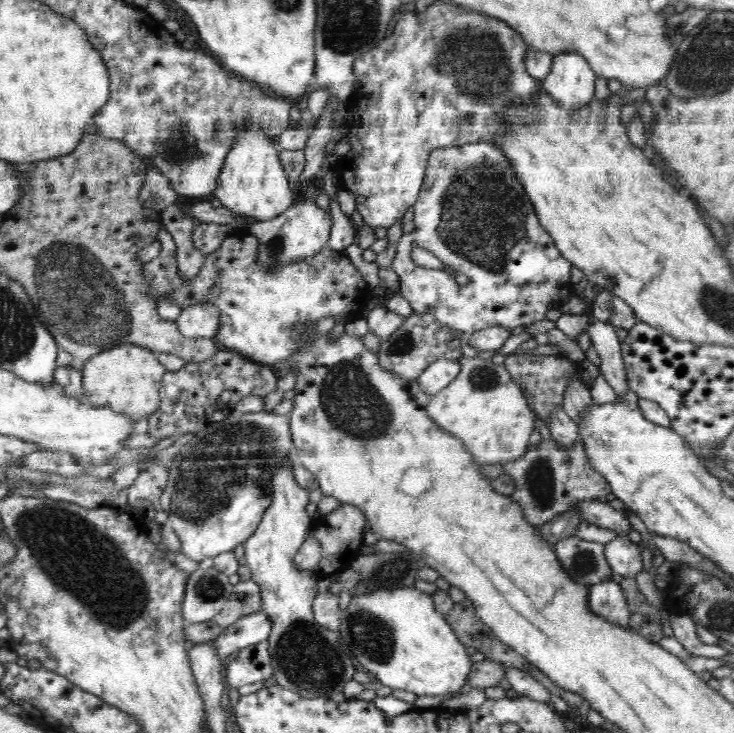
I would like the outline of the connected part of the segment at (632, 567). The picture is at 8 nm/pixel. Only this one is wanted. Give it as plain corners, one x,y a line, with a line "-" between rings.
621,536
604,546
608,565
616,579
634,578
643,570
641,548
628,537

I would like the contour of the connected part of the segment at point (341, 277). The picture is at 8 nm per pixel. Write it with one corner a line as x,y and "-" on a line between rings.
228,236
215,251
204,256
203,264
193,280
184,280
178,273
177,246
174,246
174,239
162,240
161,248
162,252
160,251
154,260
142,264
143,282
147,284
148,292
144,295
149,295
156,303
167,296
180,308
190,307
190,304
213,304
220,308
219,329
215,336
218,344
224,349
269,366
286,360
299,345
299,332
296,328
300,328
300,324
316,322
327,316
334,317
336,321
343,320
347,324
362,316
368,301
371,300
371,292
374,291
354,267
346,251
334,250
328,247
328,243
314,256
266,271
258,261
258,239
255,236
246,236
246,240
238,236

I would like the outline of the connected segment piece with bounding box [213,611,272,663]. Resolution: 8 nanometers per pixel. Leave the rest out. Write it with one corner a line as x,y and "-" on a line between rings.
260,612
241,616
234,624
213,640
218,659
226,663
239,650
257,642
266,641
272,628
272,619

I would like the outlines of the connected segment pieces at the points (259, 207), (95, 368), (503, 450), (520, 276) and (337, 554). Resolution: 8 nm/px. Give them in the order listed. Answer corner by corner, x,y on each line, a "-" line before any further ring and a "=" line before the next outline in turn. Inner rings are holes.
247,117
247,125
245,128
238,128
238,132
233,138
233,143
223,160
222,172
218,178
218,188
214,195
224,207
249,222
257,223
273,219
294,204
297,192
285,174
284,166
278,157
278,148
279,146
274,144
274,140
270,139
270,136
266,136
266,132
262,131
262,128
258,128
257,124
251,124
250,117
=
126,343
114,345
90,356
83,364
83,392
86,402
106,404
106,407
114,408
114,411
126,412
126,415
134,419
151,415
159,407
161,382
167,371
166,367
158,361
157,353
142,345
=
462,356
459,361
461,362
459,375
450,384
431,395
430,402
426,406
426,413
434,419
434,423
438,423
452,435
460,437
466,449
474,455
474,460
477,460
480,466
504,464
522,457
529,447
528,439
534,430
535,416
521,388
512,380
506,367
496,365
490,359
=
485,140
472,141
458,147
447,146
432,149
427,158
422,190
420,190
417,201
413,205
413,221
416,224
416,228
399,238
397,251
391,262
391,267
400,279
400,288
398,291
408,300
413,312
418,314
432,313
439,324
452,327
456,331
464,333
465,336
492,326
504,326
510,329
521,327
521,330
528,328
528,326
546,319
546,312
552,310
552,308
559,307
563,301
566,301
570,297
569,293
572,291
570,270
572,270
573,264
569,260
566,260
566,257
562,256
562,253
558,250
556,244
554,244
554,239
552,239
550,232
546,231
546,228
542,227
542,224
538,221
537,212
534,211
534,206
530,204
530,199
526,196
526,190
520,194
518,188
510,188
510,184
508,184
505,176
497,174
496,170
502,170
508,164
504,160
508,160
508,157
506,157
505,152
502,152
502,148
498,148
497,145
493,145
-
414,248
424,248
424,250
432,252
436,258
442,261
444,268
432,269
417,266
410,257
-
458,276
466,276
468,280
466,282
458,282
=
341,503
339,507
330,512
325,519
314,522
308,536
314,536
322,548
322,558
315,567
315,578
332,578
334,575
342,575
362,555
365,529
369,524
368,517
362,509
353,504

